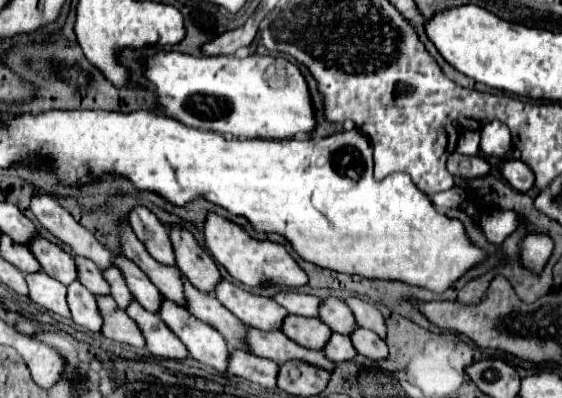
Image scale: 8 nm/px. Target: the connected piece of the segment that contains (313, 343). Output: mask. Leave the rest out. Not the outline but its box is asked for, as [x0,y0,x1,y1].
[281,314,331,350]

